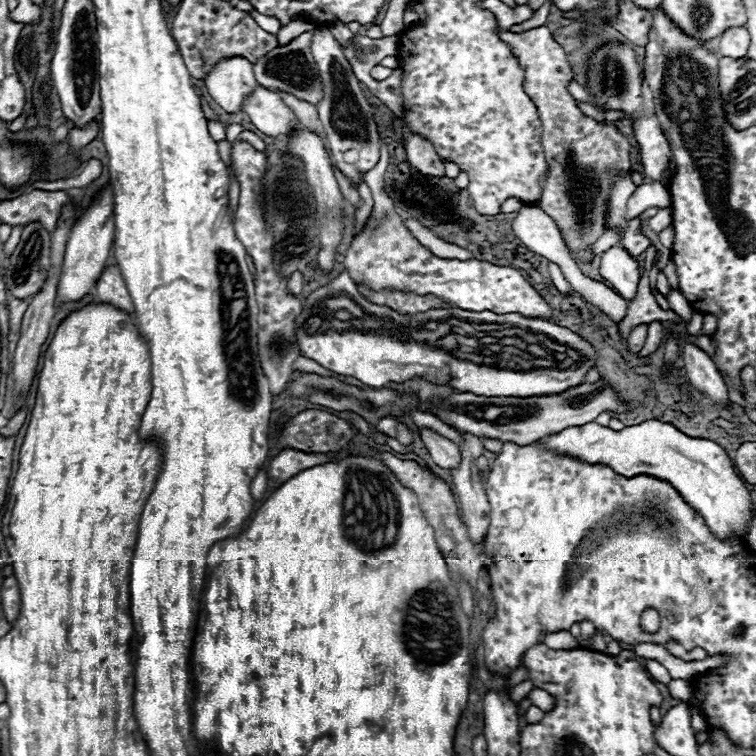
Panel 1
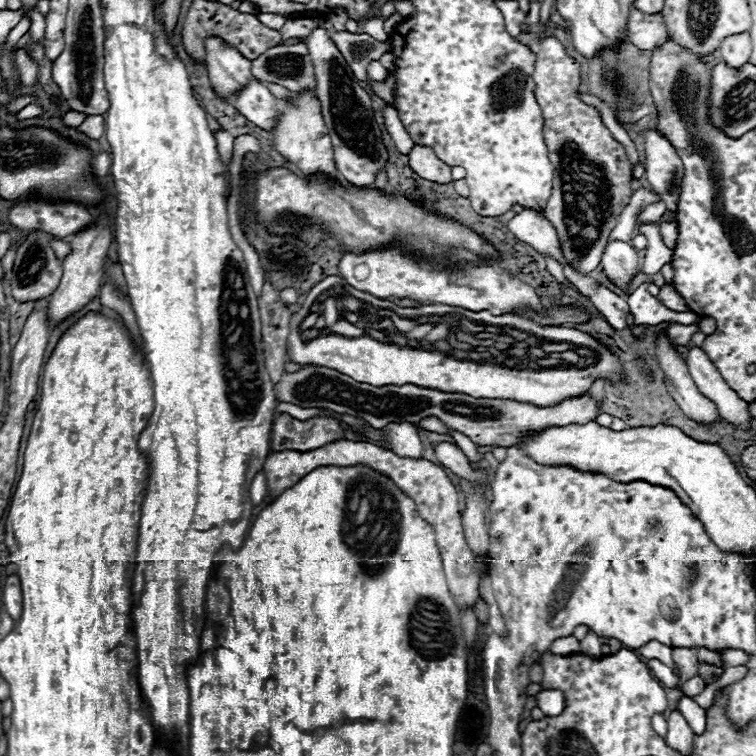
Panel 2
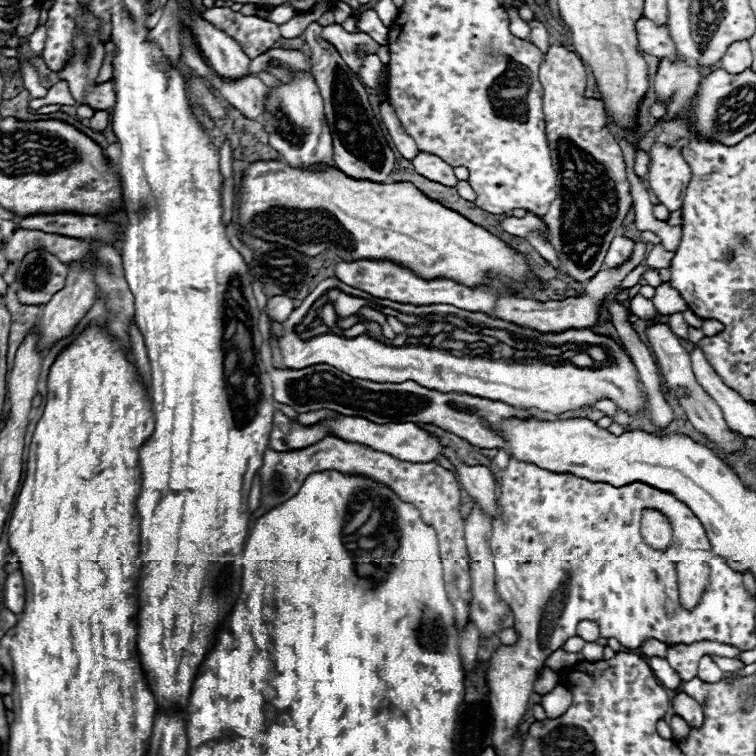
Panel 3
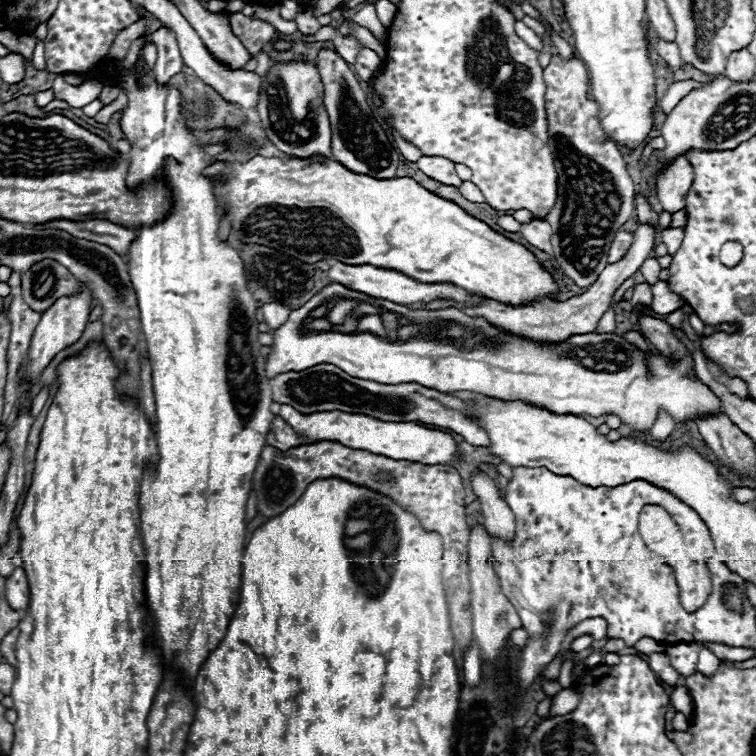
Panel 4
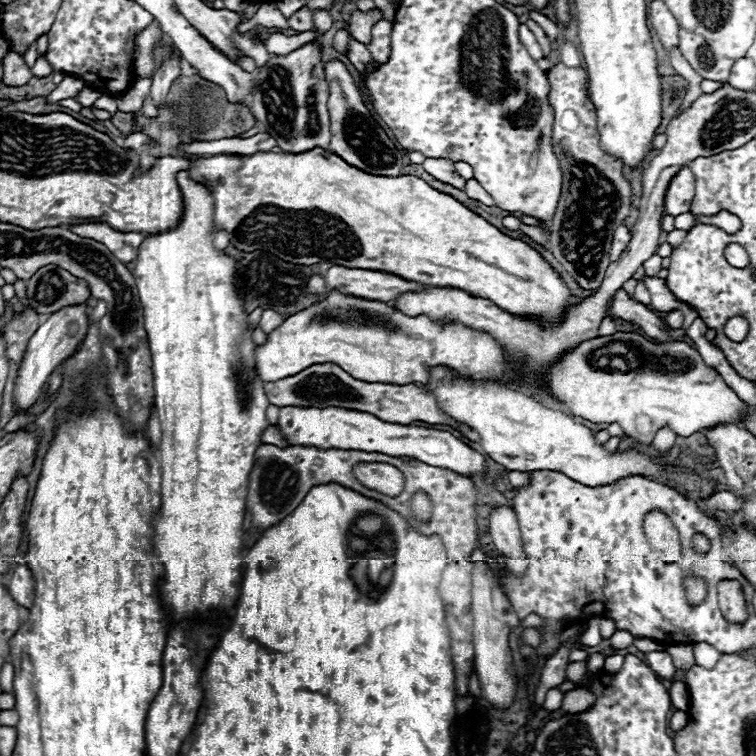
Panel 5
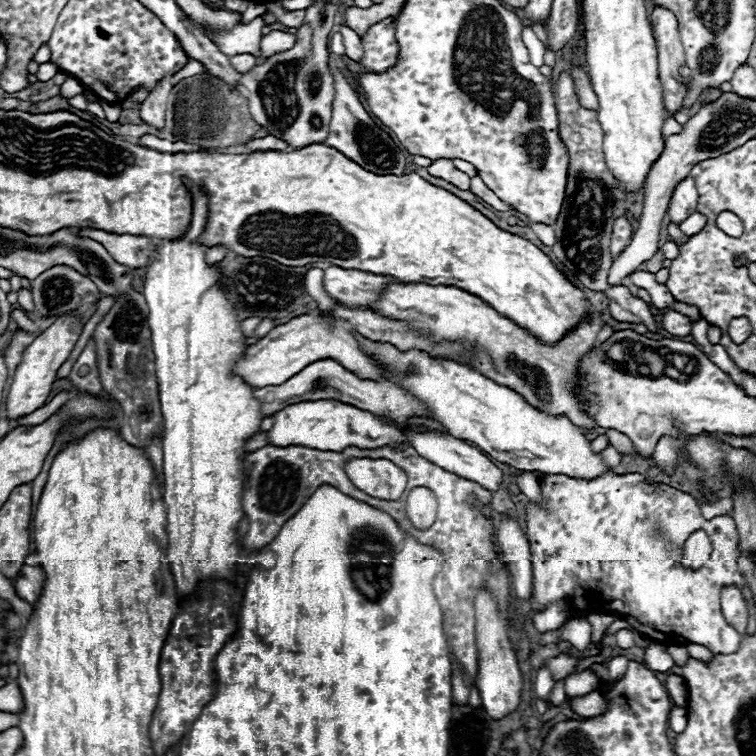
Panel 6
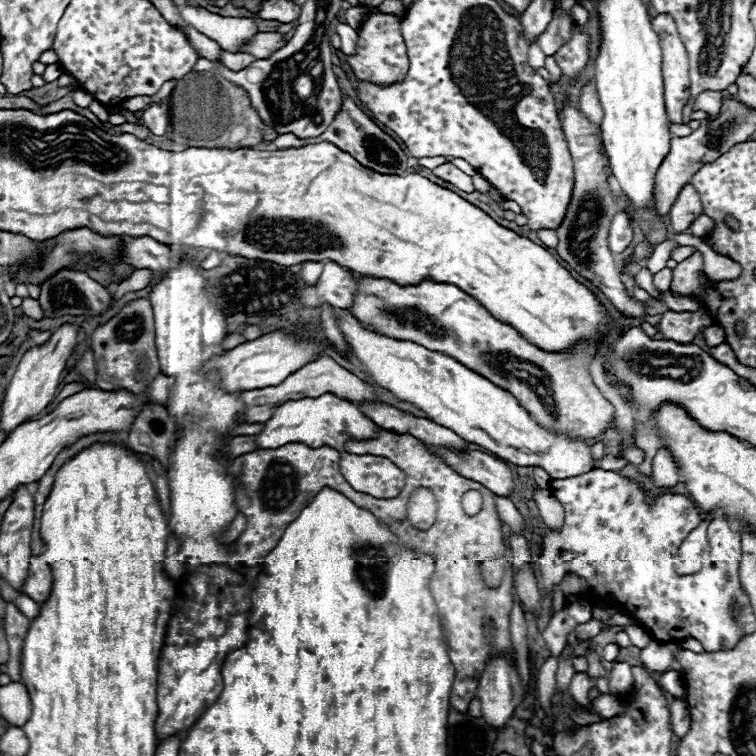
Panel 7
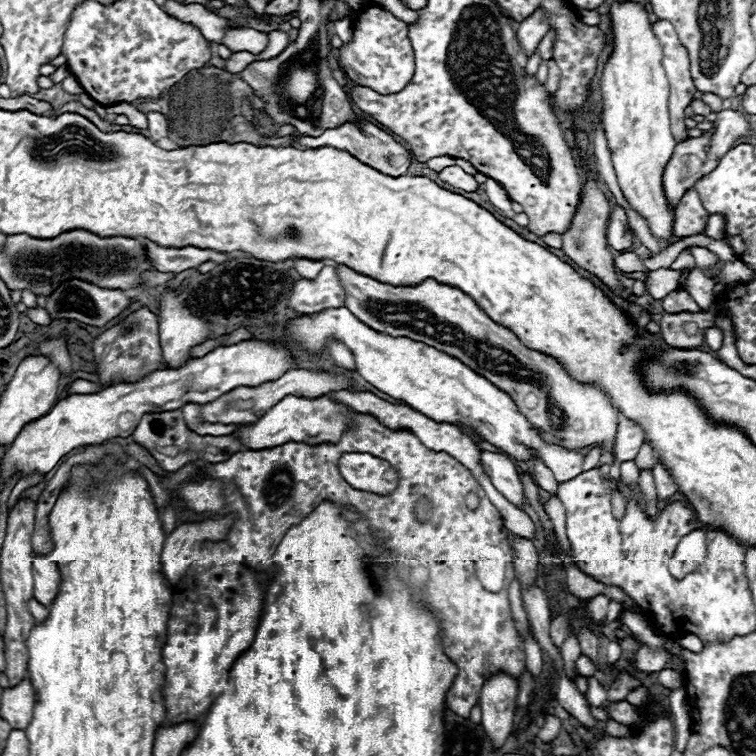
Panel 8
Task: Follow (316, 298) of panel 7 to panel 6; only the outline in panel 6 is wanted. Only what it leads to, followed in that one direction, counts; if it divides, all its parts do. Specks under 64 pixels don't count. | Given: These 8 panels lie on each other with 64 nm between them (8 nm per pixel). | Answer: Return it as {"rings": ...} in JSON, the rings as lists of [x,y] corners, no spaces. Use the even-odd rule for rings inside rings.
{"rings":[[[328,266],[324,270],[326,294],[348,308],[356,308],[376,300],[380,288],[384,288],[388,282],[398,282],[398,280],[394,280],[392,276],[346,270],[340,266]]]}

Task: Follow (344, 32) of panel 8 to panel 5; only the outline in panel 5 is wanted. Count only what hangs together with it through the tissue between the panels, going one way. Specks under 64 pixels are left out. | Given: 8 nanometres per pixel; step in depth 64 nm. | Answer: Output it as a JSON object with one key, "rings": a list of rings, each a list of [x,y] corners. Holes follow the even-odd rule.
{"rings":[[[350,34],[348,40],[348,60],[356,66],[356,70],[366,72],[366,66],[370,64],[370,52],[366,50],[366,46],[358,40],[354,40],[354,36]]]}

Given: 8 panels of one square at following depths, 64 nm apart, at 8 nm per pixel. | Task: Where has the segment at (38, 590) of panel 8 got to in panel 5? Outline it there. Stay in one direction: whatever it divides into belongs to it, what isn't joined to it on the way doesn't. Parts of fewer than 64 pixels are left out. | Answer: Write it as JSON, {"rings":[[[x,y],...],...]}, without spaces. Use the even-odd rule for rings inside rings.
{"rings":[[[18,566],[12,574],[12,580],[8,584],[10,596],[24,608],[32,606],[34,600],[34,576],[28,566]]]}

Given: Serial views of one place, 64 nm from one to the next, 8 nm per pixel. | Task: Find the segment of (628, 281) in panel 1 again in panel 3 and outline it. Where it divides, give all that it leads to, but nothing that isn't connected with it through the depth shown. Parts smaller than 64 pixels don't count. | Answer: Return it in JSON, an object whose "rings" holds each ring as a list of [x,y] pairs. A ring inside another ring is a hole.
{"rings":[[[616,236],[608,248],[604,266],[608,266],[608,268],[620,266],[624,260],[628,260],[628,256],[632,254],[632,248],[634,248],[634,240],[630,240],[628,236]]]}

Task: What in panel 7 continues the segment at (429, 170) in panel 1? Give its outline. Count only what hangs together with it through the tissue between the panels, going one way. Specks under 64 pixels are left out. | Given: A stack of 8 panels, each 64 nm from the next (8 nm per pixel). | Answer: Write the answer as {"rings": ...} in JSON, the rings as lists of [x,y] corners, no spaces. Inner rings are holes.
{"rings":[[[442,164],[442,166],[438,166],[438,168],[434,168],[432,170],[436,176],[440,176],[442,180],[446,180],[446,182],[450,182],[450,184],[454,184],[456,188],[460,188],[460,190],[464,190],[464,192],[474,192],[474,184],[472,184],[472,178],[468,176],[468,174],[464,174],[462,170],[458,170],[454,164]]]}

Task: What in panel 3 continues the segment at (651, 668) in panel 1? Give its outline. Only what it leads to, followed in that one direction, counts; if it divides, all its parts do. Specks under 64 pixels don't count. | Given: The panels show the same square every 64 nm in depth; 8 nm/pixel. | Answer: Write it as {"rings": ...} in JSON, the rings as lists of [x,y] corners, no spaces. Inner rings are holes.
{"rings":[[[654,656],[654,658],[648,658],[648,666],[652,668],[652,672],[654,672],[654,676],[666,686],[666,688],[670,688],[670,690],[676,690],[678,686],[680,686],[680,676],[678,676],[678,672],[668,664],[668,660],[666,658],[658,658],[658,656]]]}

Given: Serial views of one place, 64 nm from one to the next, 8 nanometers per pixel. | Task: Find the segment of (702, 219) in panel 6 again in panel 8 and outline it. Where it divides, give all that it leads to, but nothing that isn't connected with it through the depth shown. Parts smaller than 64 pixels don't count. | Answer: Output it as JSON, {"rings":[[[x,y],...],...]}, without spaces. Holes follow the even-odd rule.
{"rings":[[[712,214],[708,218],[706,236],[714,238],[714,240],[724,240],[724,224],[726,224],[726,218],[722,214]]]}

